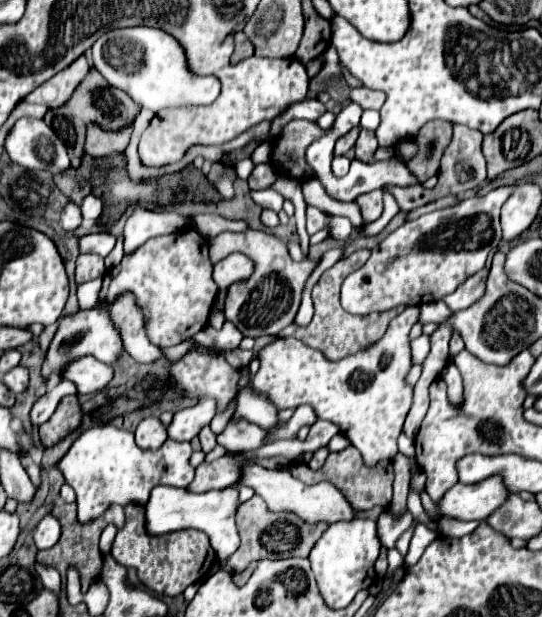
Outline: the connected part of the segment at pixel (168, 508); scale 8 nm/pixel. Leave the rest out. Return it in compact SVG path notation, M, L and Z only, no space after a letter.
M156 485L150 491L150 499L146 503L146 529L152 535L162 535L170 531L180 529L200 529L210 537L210 543L218 555L220 561L228 559L238 549L238 529L236 529L236 511L238 511L238 491L228 487L220 491L208 491L208 493L190 493L180 487L172 485Z

